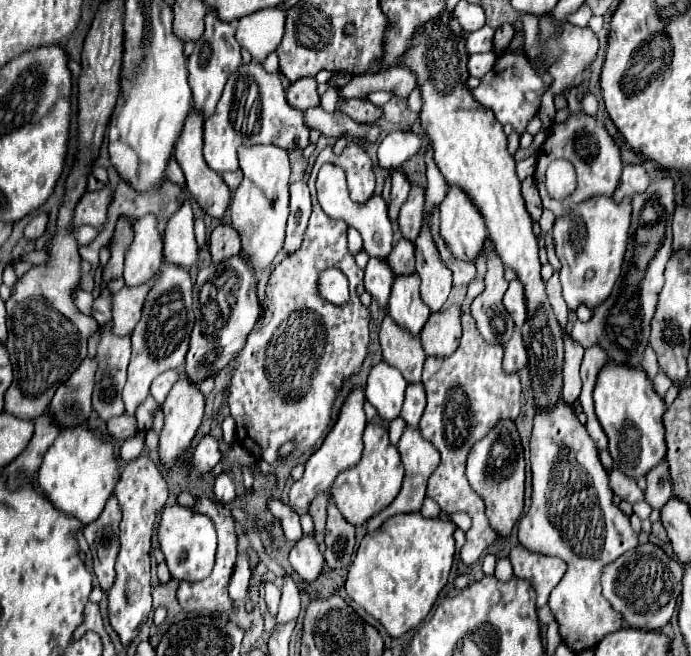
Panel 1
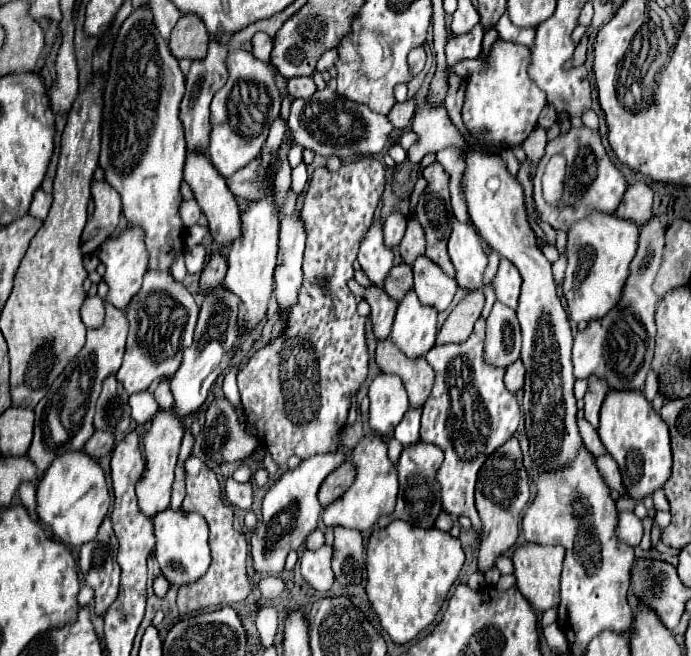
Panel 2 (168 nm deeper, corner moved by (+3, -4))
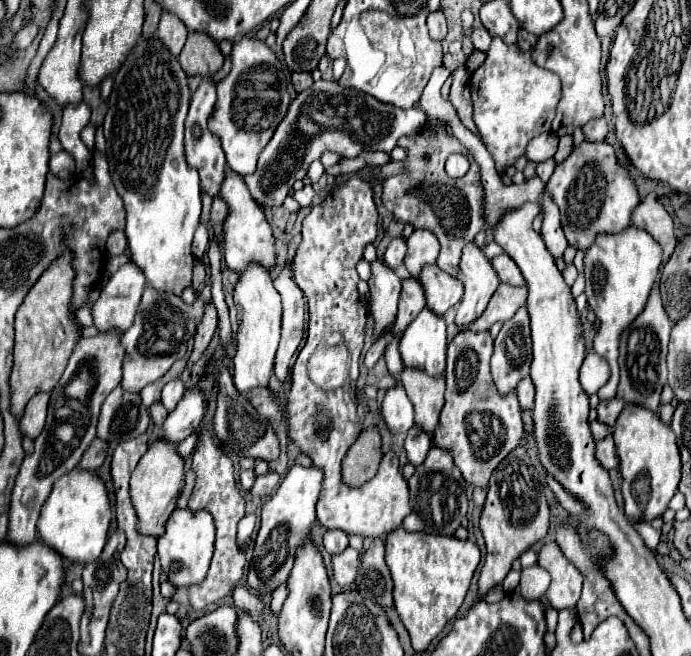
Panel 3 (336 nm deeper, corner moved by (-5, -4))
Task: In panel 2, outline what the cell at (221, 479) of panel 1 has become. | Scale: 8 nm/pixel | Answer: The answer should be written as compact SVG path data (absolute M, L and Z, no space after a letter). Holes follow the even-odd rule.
M228 479L226 481L226 499L234 505L234 507L240 507L240 509L250 509L252 505L252 497L254 497L254 487L252 483L238 483L234 479Z

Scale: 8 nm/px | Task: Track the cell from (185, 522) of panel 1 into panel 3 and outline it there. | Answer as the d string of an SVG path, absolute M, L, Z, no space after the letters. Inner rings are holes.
M176 509L168 517L166 531L158 537L158 555L162 561L162 571L176 587L190 587L204 581L214 553L214 535L214 519L206 511L192 513L190 509Z

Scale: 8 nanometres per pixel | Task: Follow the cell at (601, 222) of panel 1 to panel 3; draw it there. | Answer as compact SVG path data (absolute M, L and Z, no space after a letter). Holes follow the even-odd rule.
M626 227L620 233L596 235L592 247L586 249L584 255L584 279L586 279L586 297L588 307L594 311L596 319L600 321L600 331L594 337L594 351L606 359L610 365L610 379L598 391L600 399L612 399L616 395L618 385L618 337L632 319L644 309L648 299L648 291L658 281L658 267L662 265L662 251L660 245L642 231L640 227Z

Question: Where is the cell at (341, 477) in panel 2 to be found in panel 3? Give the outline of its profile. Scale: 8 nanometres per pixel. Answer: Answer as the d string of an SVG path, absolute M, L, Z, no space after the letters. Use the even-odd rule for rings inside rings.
M376 427L364 429L342 461L342 481L348 487L360 487L370 481L380 465L380 433Z

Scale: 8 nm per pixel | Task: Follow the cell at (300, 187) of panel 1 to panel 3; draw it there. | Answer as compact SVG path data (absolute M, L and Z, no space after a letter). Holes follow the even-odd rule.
M294 261L282 267L280 275L274 279L274 287L282 295L282 307L284 307L282 339L276 353L274 371L280 381L286 381L290 375L288 371L292 355L296 353L304 335L304 295L294 281Z

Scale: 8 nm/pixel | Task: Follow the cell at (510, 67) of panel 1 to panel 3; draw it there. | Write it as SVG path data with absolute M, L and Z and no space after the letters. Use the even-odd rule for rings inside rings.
M492 39L486 53L486 61L470 77L472 93L472 119L478 127L478 135L490 151L498 173L514 163L516 157L524 155L528 141L536 135L550 131L556 115L556 103L560 99L560 79L542 67L532 63L530 51L520 51L518 43L504 43Z

